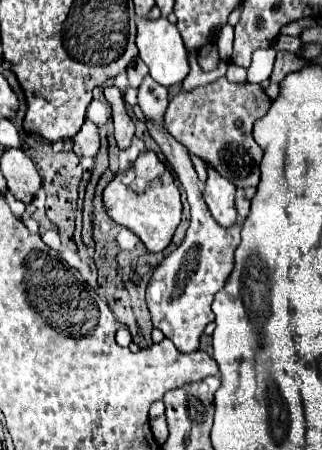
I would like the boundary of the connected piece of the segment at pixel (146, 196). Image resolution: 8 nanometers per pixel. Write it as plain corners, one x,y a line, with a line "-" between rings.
154,151
140,153
130,167
118,171
116,177
106,185
102,201
108,217
136,233
150,253
158,253
168,247
182,217
180,191
176,187
174,175

